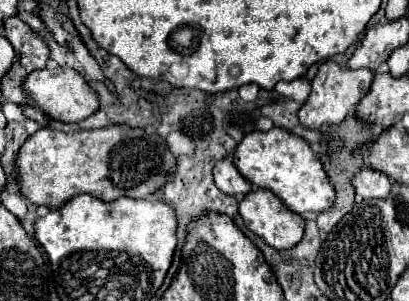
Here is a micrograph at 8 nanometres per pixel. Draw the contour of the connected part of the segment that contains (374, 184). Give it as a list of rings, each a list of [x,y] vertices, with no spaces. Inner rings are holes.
[[[364,166],[354,174],[352,186],[362,198],[386,198],[386,194],[390,194],[390,178],[370,166]]]

